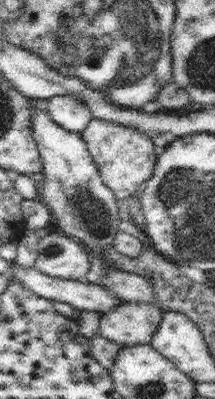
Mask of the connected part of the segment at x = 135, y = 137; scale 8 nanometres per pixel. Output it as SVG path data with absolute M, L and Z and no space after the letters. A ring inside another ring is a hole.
M94 117L83 134L89 142L89 149L93 157L99 164L103 179L108 186L112 187L117 198L122 202L135 196L136 192L142 186L147 186L149 180L154 176L161 151L154 144L153 136L147 132L121 122Z

